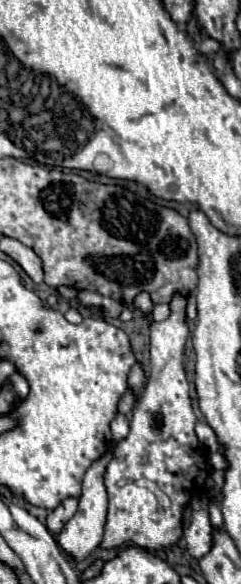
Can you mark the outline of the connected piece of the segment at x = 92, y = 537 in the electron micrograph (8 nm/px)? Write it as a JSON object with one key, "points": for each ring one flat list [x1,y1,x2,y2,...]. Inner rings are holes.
{"points":[[107,451,105,455,101,455,85,473,83,479,83,493,79,497,79,509,77,513,65,523,61,535,59,535,59,545,75,559,85,559,103,539,103,529,105,529,105,519,107,519,107,491,103,485,103,473,107,463,113,459,113,453]]}

